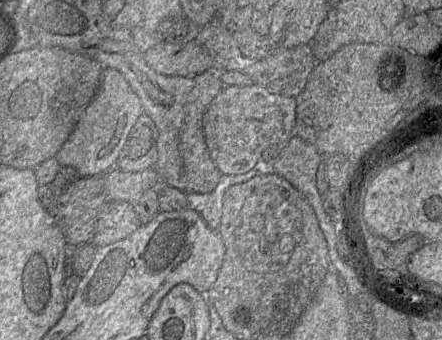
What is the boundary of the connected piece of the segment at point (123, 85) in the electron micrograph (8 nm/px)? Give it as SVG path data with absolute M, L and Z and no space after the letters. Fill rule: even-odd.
M104 68L99 90L54 158L61 167L74 167L79 178L104 174L115 167L131 128L142 114L142 103L124 76L116 69Z

